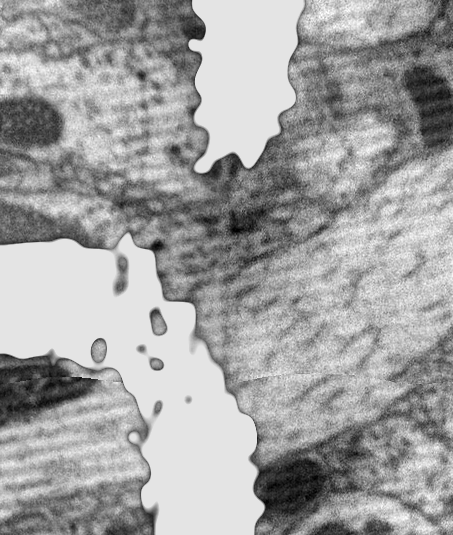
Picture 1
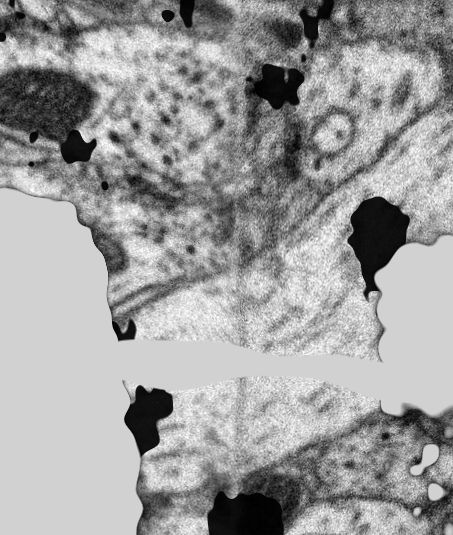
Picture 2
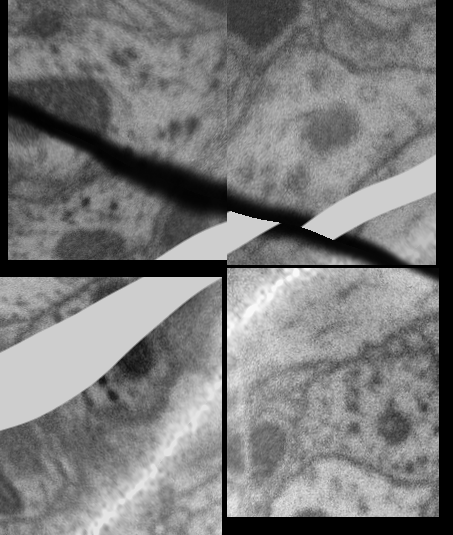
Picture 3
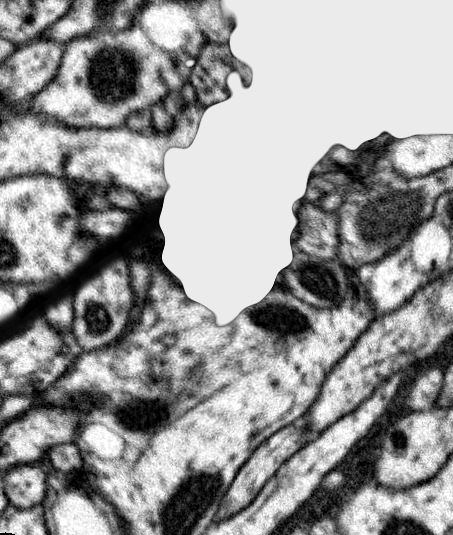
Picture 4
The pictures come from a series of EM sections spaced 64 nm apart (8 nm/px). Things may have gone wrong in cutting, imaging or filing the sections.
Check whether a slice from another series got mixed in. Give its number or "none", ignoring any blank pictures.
4

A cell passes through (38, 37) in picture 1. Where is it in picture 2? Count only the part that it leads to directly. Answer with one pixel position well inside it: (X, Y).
(39, 7)

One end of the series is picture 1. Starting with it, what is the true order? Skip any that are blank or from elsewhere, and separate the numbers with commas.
1, 2, 3

